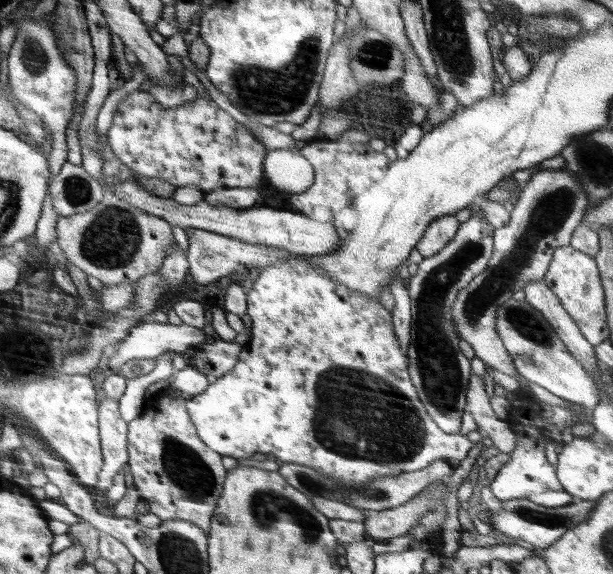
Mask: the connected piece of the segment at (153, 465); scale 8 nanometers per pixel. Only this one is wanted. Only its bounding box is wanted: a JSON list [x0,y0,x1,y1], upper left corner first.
[128,387,228,531]

